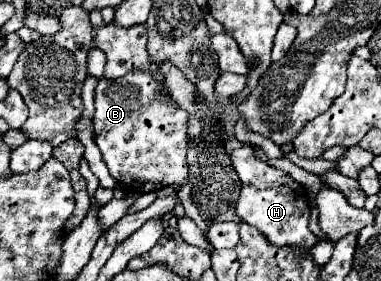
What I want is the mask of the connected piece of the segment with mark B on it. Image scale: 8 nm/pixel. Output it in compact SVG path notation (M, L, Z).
M129 71L125 77L119 77L119 79L105 79L101 77L99 79L99 85L95 87L95 117L93 117L93 129L95 129L95 143L99 145L101 149L101 155L103 155L103 161L105 165L109 167L109 175L121 185L125 187L127 191L137 191L137 189L163 189L167 185L183 185L187 181L187 169L185 169L185 153L187 153L187 119L189 119L189 113L187 111L181 111L173 101L167 101L165 93L161 93L161 85L159 85L159 79L155 79L153 71Z

